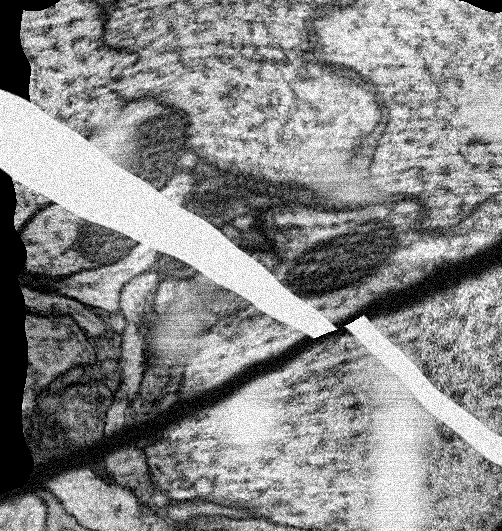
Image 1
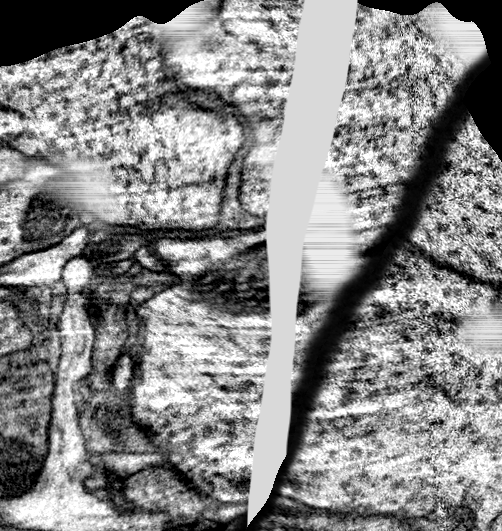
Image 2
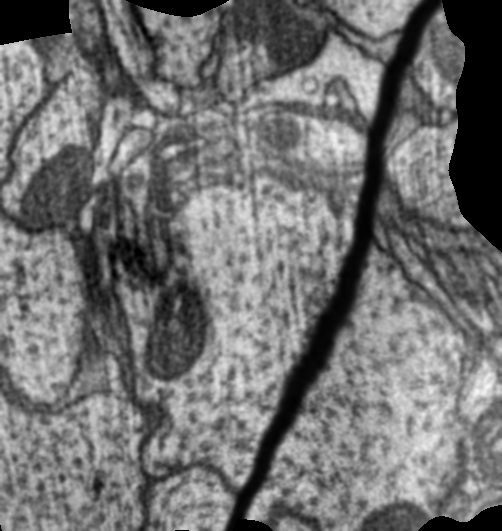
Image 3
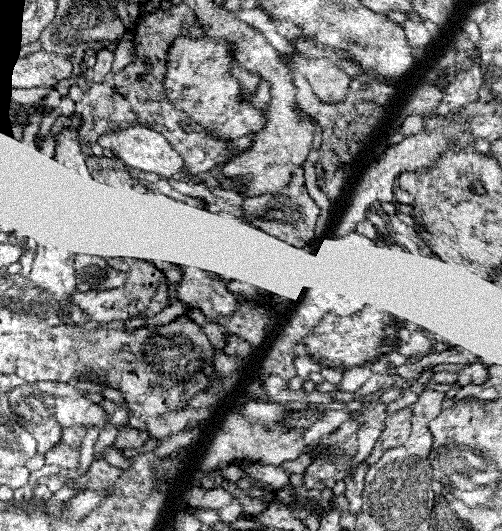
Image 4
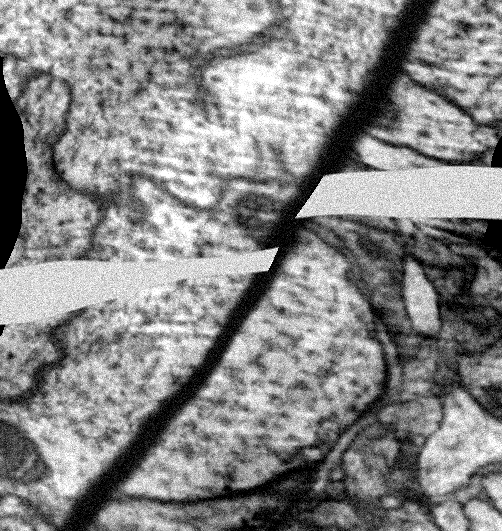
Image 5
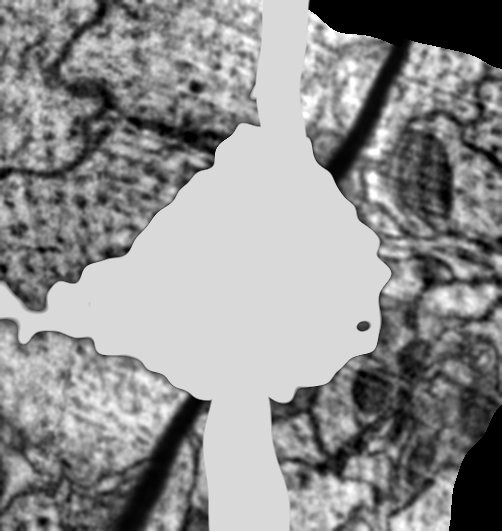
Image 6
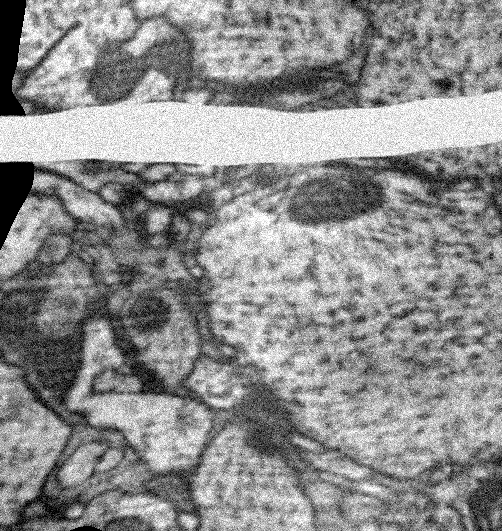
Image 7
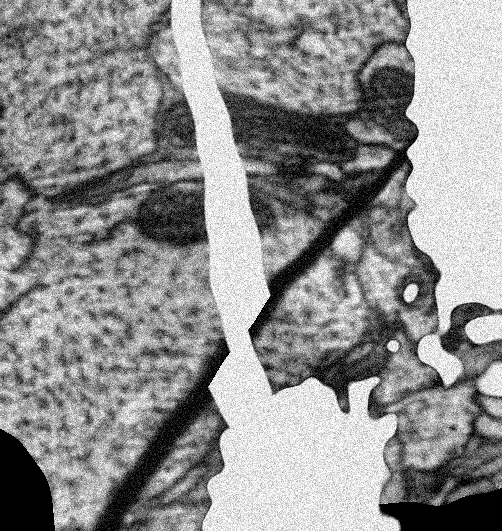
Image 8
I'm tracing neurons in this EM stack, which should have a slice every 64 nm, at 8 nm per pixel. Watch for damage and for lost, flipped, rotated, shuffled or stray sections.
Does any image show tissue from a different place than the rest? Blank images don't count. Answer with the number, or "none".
4

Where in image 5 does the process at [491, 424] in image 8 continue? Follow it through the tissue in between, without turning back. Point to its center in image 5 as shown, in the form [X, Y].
[449, 516]

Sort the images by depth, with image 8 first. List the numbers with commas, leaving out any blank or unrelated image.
8, 6, 7, 3, 1, 2, 5

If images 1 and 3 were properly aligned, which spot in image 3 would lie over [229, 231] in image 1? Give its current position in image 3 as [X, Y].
[128, 207]

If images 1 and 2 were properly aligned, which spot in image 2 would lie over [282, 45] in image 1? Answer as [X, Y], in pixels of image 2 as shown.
[140, 82]

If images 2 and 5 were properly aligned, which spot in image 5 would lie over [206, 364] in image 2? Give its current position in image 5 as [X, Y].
[305, 316]

